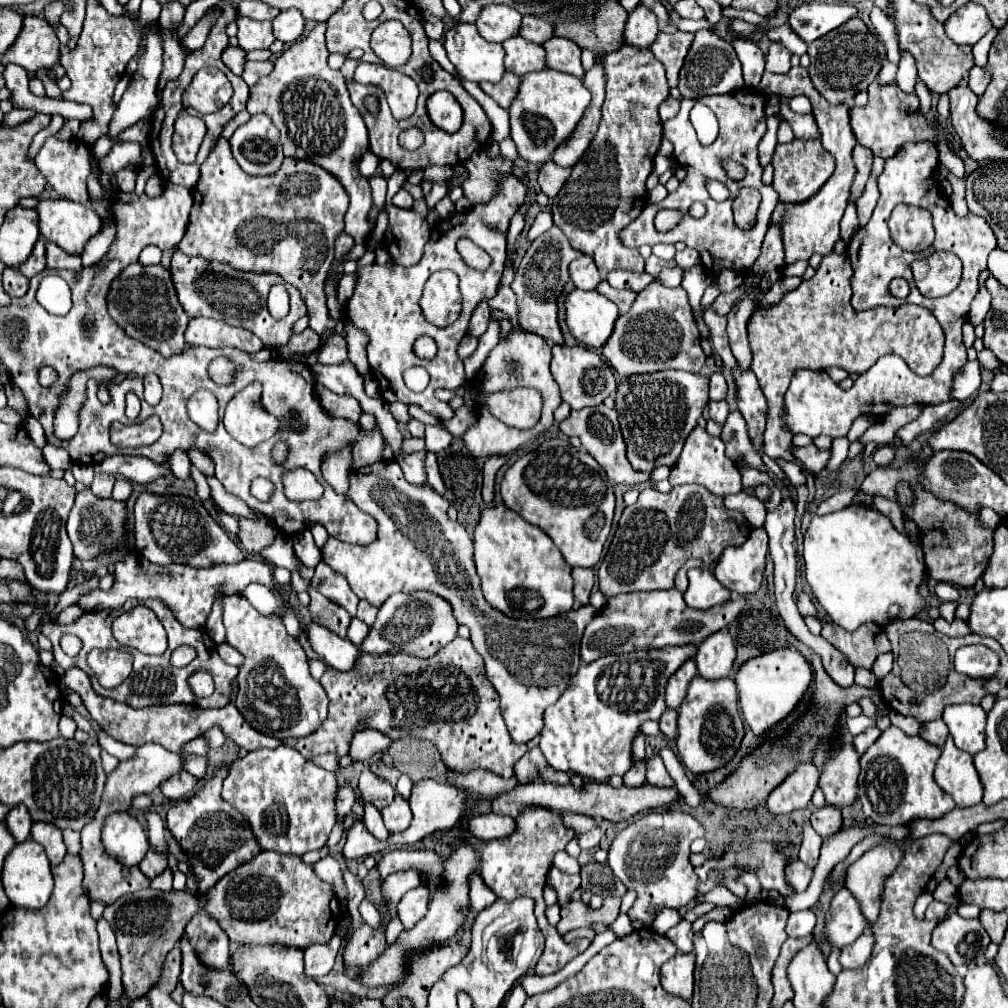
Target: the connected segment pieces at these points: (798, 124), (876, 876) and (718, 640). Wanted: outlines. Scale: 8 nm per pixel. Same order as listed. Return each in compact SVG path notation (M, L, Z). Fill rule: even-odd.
M788 102L782 104L780 114L786 118L786 122L792 126L794 136L800 140L814 140L820 138L820 130L816 126L816 120L812 114L796 114L788 108Z
M894 838L882 840L858 858L846 876L846 888L860 900L866 920L872 924L878 918L884 880L898 868L902 860L902 844Z
M720 630L712 634L712 638L706 638L700 644L700 650L694 660L698 666L698 674L702 678L718 680L730 676L734 658L736 658L736 648L732 636L726 630Z

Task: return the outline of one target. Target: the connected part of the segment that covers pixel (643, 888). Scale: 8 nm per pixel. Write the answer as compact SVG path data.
M680 810L648 812L616 834L608 850L608 864L612 872L626 884L626 888L638 892L634 906L628 910L632 920L640 920L648 928L660 910L678 910L696 898L698 876L694 874L688 856L690 844L698 836L704 836L698 820Z

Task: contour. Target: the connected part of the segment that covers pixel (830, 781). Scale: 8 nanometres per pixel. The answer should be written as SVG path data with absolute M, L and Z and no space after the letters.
M844 742L836 756L828 758L822 768L820 788L824 790L826 804L832 806L848 806L856 800L856 780L860 774L860 754L852 746L852 742Z

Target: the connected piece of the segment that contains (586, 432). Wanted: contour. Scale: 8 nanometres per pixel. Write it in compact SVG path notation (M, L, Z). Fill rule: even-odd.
M604 404L592 406L592 408L582 408L582 410L572 410L570 416L564 422L560 422L560 430L566 436L578 436L582 446L586 448L586 452L590 456L594 456L594 460L606 470L608 478L614 484L630 484L630 486L634 486L634 484L644 484L644 482L652 480L650 472L636 472L630 466L630 462L626 458L626 444L622 440L620 426L618 426L616 410L610 410Z

